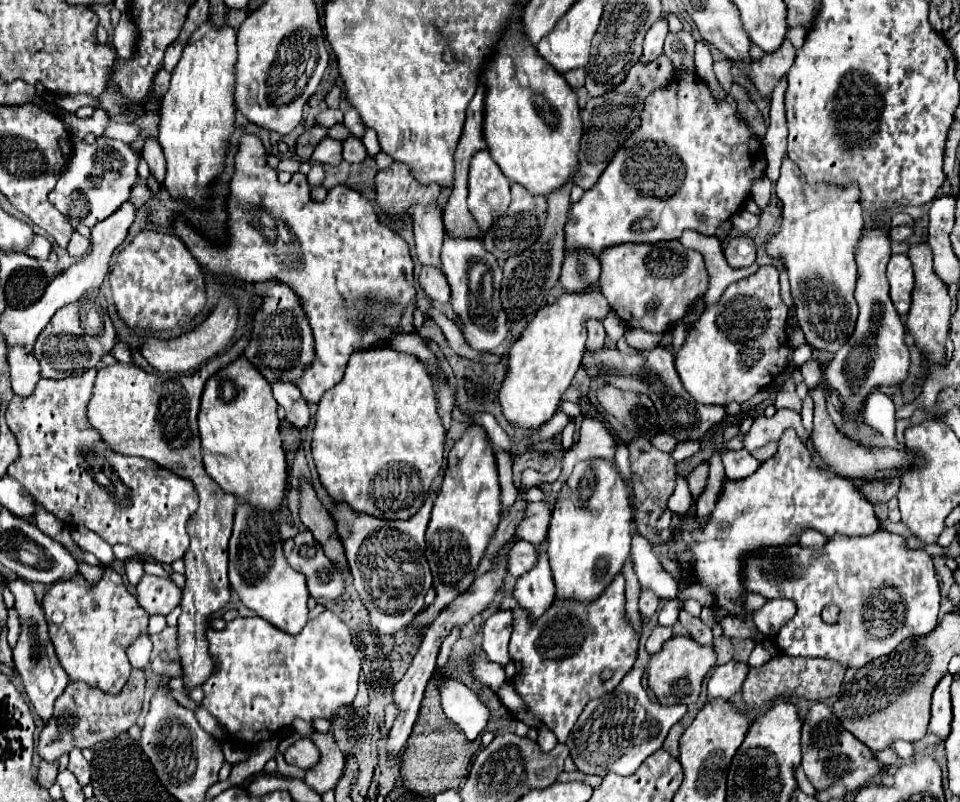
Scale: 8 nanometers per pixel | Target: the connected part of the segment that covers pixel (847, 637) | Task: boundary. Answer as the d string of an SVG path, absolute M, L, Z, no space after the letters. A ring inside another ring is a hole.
M877 532L871 536L843 538L835 536L827 540L823 550L807 550L797 546L783 546L777 552L767 550L763 558L755 558L751 562L751 570L747 570L747 586L751 592L763 594L765 598L787 598L797 606L797 614L781 632L775 636L777 648L787 656L801 658L827 658L839 662L847 670L859 670L867 662L891 654L905 638L927 636L939 624L939 578L933 570L931 556L923 550L907 550L903 536ZM825 606L839 606L839 620L835 624L827 624L821 618Z

